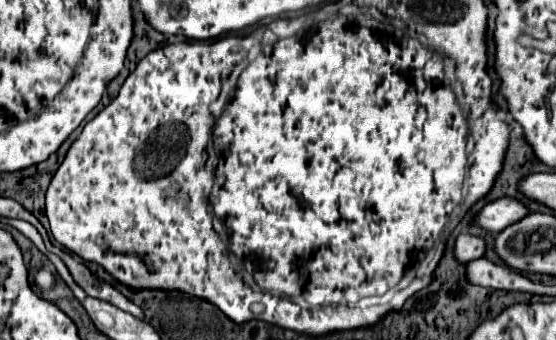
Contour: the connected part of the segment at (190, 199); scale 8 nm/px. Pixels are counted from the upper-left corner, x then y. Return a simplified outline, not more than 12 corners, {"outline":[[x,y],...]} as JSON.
{"outline":[[261,34],[168,44],[70,146],[52,236],[232,322],[210,110]]}

